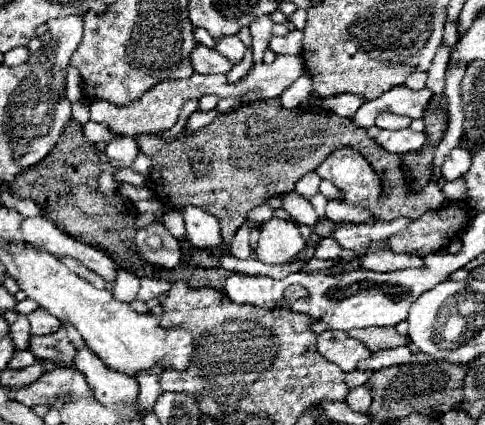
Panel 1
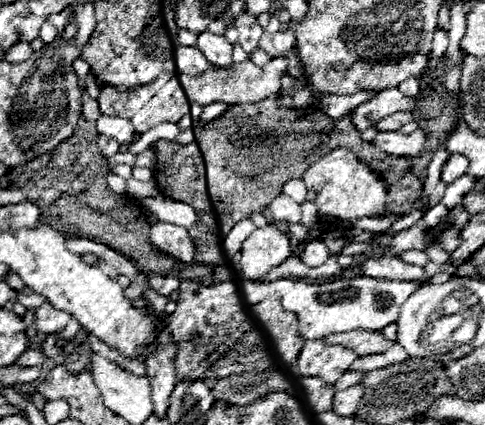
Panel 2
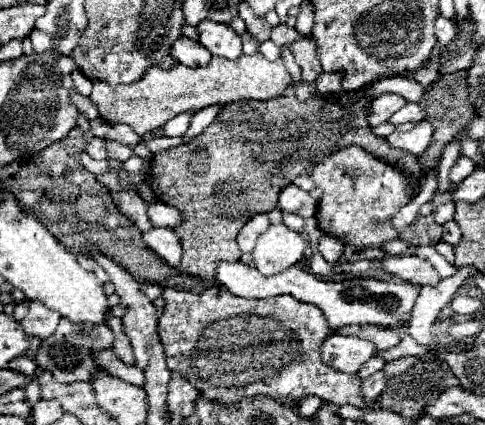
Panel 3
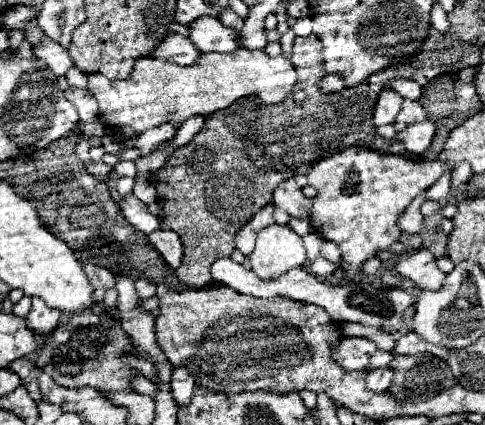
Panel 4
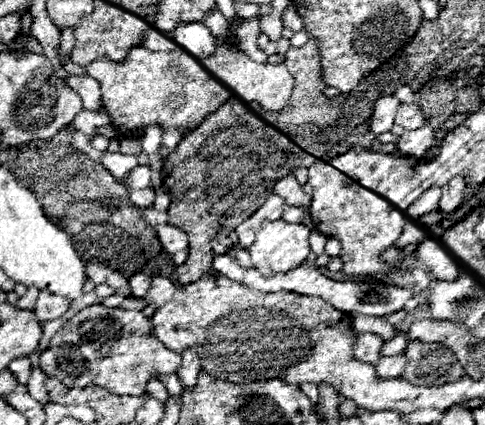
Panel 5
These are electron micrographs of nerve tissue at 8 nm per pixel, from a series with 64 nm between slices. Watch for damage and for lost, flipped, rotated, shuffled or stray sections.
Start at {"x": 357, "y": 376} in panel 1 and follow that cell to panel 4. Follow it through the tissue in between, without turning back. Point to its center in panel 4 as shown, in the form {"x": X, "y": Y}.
{"x": 382, "y": 359}

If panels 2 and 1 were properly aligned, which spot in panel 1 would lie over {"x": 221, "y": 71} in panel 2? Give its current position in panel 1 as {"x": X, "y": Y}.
{"x": 231, "y": 67}

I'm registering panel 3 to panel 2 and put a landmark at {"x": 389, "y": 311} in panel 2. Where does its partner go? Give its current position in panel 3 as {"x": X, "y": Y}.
{"x": 400, "y": 307}

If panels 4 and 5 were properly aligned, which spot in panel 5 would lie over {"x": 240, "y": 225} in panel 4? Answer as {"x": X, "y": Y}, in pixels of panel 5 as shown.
{"x": 243, "y": 220}

